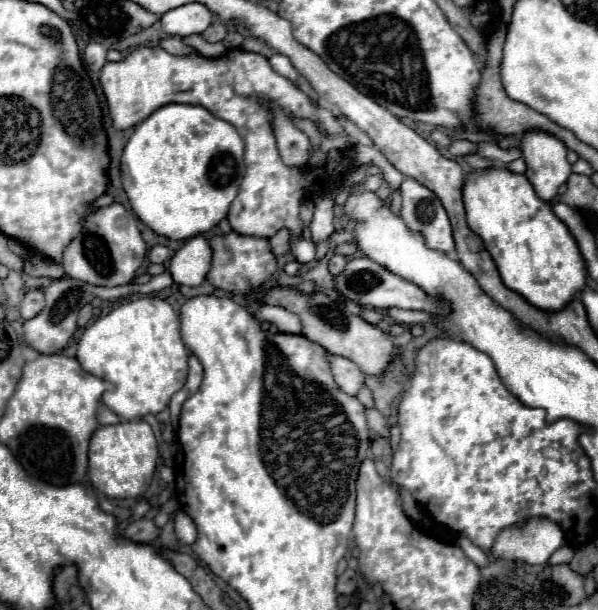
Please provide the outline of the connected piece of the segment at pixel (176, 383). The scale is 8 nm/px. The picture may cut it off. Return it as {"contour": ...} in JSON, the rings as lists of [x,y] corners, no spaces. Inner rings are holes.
{"contour":[[[140,298],[98,318],[84,330],[76,358],[86,372],[112,386],[104,392],[102,402],[122,420],[162,412],[188,374],[188,348],[180,336],[180,318],[162,298]]]}

